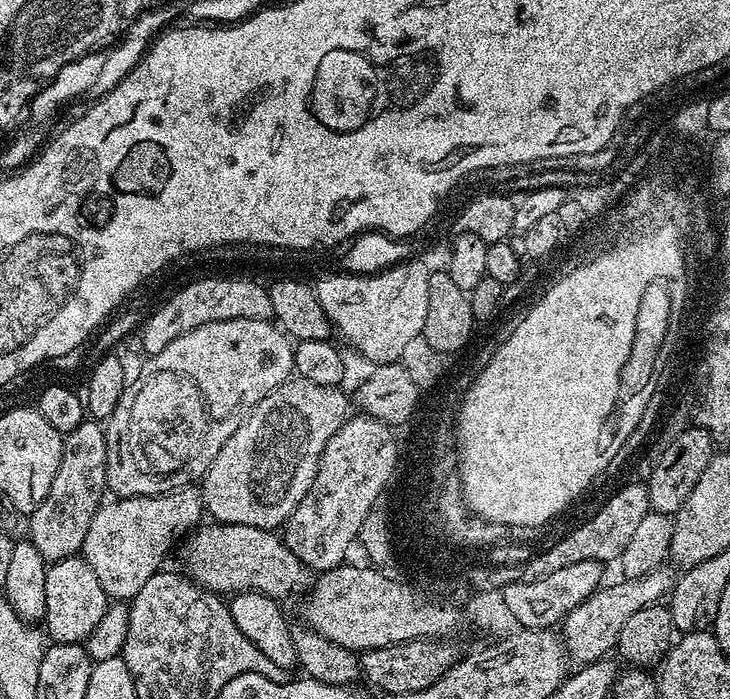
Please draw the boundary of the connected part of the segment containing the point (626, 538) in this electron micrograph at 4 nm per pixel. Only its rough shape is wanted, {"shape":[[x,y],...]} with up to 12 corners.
{"shape":[[627,482],[589,520],[523,567],[523,579],[574,562],[615,561],[649,512]]}

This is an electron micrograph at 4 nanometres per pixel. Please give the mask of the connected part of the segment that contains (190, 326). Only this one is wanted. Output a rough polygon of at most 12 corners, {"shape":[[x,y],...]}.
{"shape":[[208,276],[180,288],[140,332],[148,356],[219,320],[266,320],[268,289]]}

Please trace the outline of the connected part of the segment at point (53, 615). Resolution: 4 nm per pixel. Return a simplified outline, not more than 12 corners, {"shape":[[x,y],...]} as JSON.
{"shape":[[83,555],[46,568],[47,635],[83,644],[109,606]]}

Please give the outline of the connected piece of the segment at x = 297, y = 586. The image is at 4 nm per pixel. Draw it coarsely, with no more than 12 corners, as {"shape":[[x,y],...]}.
{"shape":[[219,522],[183,541],[217,594],[305,595],[312,569],[273,529]]}

